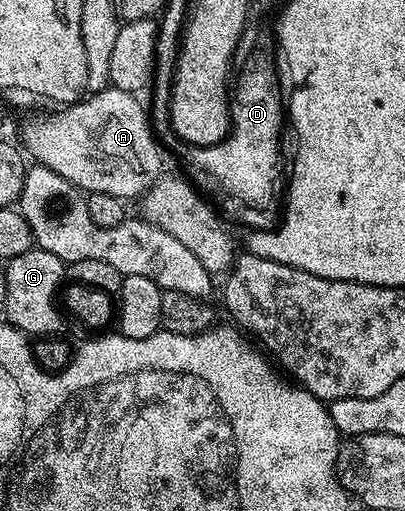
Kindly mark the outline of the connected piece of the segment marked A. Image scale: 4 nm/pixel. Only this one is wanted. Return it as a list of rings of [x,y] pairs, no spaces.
[[[113,87],[91,93],[74,105],[59,108],[58,114],[28,118],[22,125],[21,144],[37,164],[64,175],[87,194],[141,198],[163,172],[164,153],[155,140],[151,118],[138,100],[135,94]]]

